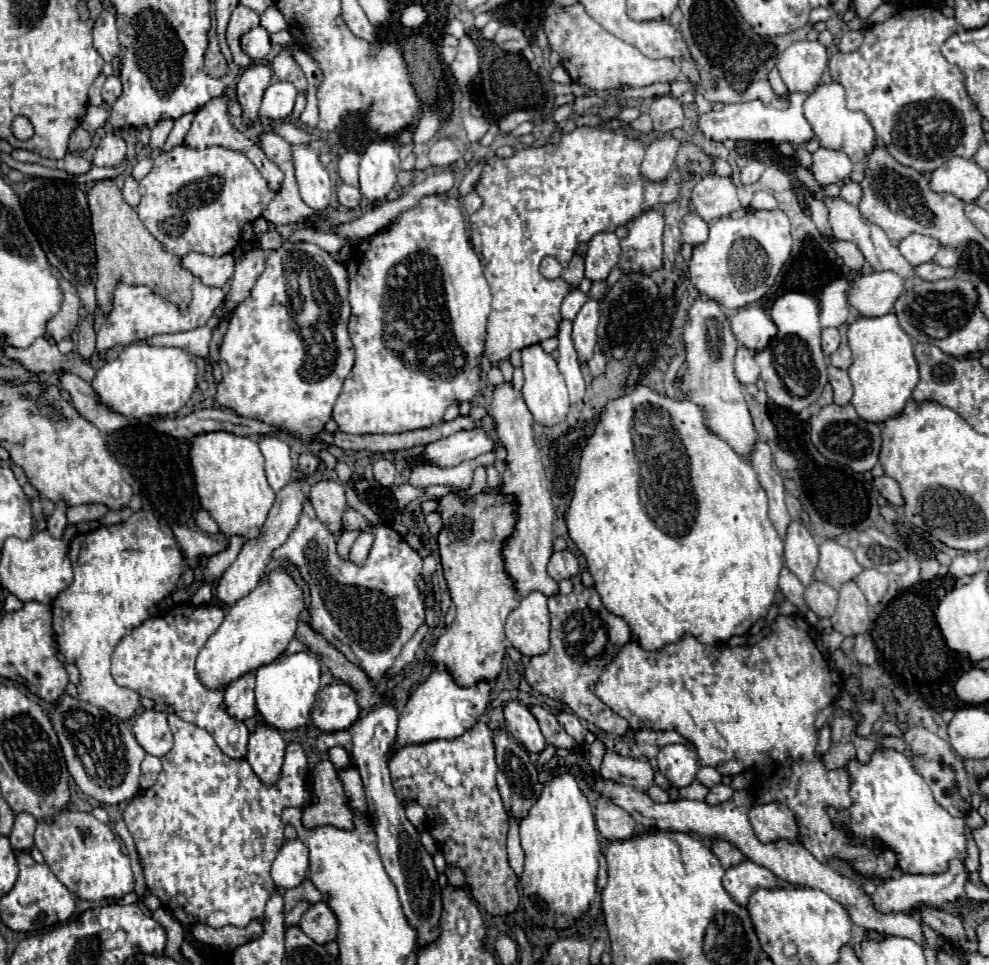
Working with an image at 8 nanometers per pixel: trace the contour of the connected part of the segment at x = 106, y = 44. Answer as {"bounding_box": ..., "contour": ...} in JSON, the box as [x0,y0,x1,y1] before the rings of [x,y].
{"bounding_box":[93,10,119,62],"contour":[[[103,10],[99,18],[95,20],[93,28],[93,46],[101,54],[105,62],[113,62],[113,58],[119,54],[119,40],[117,40],[117,22],[115,14],[109,10]]]}

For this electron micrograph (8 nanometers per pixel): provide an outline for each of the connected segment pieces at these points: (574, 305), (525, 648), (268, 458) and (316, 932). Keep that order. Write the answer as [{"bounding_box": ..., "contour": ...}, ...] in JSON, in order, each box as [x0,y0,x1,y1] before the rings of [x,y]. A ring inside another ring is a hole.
[{"bounding_box":[561,290,585,320],"contour":[[[573,290],[573,292],[569,292],[567,296],[565,296],[565,300],[563,300],[563,306],[561,306],[561,316],[565,318],[565,320],[575,320],[575,316],[577,316],[577,312],[581,310],[581,306],[585,304],[585,294],[581,292],[581,290]]]},{"bounding_box":[505,592,549,656],"contour":[[[531,592],[509,614],[505,624],[509,644],[523,656],[539,656],[549,650],[549,610],[541,592]]]},{"bounding_box":[259,434,293,492],"contour":[[[267,434],[259,438],[259,448],[265,458],[267,480],[271,488],[279,492],[293,476],[293,460],[289,456],[289,446],[277,434]]]},{"bounding_box":[301,902,337,944],"contour":[[[327,902],[313,904],[301,918],[301,930],[317,944],[327,944],[337,938],[337,918]]]}]

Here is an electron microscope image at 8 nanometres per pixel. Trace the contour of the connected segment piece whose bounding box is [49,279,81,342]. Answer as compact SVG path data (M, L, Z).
M61 279L60 288L63 290L63 303L61 305L61 310L49 322L49 336L55 340L55 342L59 342L59 340L63 340L63 338L69 338L73 332L75 332L75 328L78 326L78 322L80 321L79 310L81 307L79 301L79 295L74 288L74 286L67 280Z

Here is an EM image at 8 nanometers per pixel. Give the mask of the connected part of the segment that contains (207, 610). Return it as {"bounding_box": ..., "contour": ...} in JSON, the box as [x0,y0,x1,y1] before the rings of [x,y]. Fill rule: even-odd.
{"bounding_box":[111,604,249,760],"contour":[[[177,604],[163,616],[149,618],[119,642],[113,654],[111,674],[117,684],[135,690],[141,696],[147,696],[157,704],[171,706],[181,720],[207,730],[215,738],[223,754],[239,760],[245,758],[249,730],[243,722],[227,716],[221,706],[223,692],[205,688],[195,674],[195,658],[207,638],[221,626],[223,618],[225,610],[219,604]]]}

